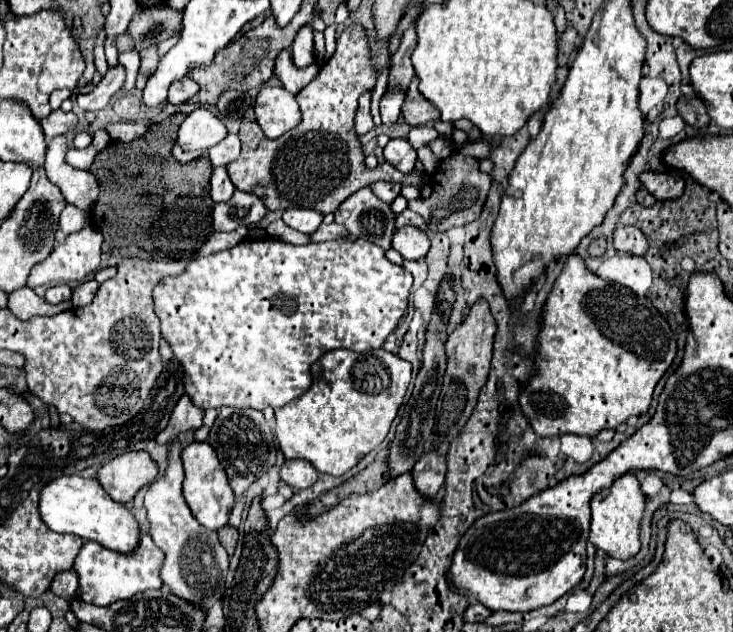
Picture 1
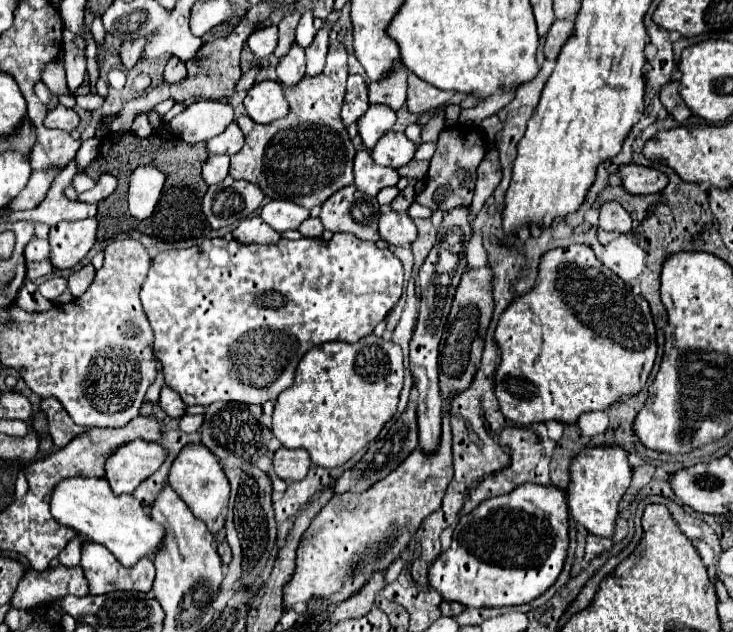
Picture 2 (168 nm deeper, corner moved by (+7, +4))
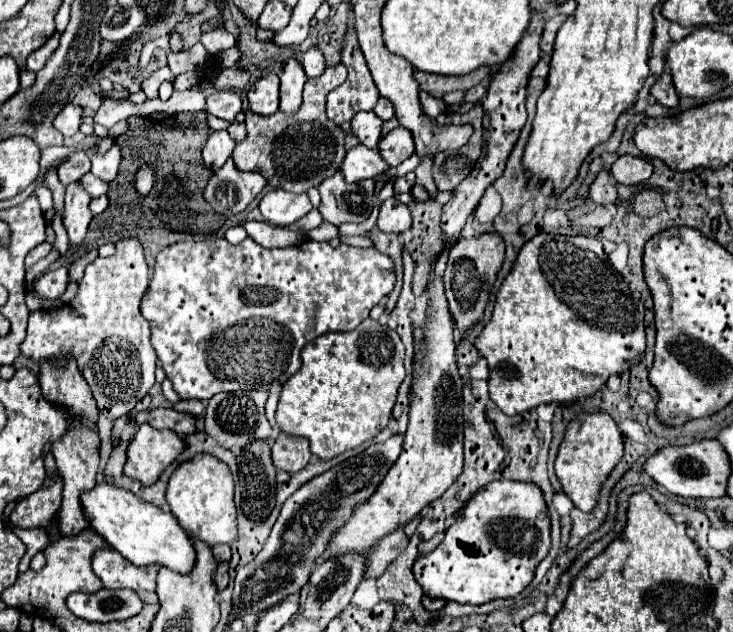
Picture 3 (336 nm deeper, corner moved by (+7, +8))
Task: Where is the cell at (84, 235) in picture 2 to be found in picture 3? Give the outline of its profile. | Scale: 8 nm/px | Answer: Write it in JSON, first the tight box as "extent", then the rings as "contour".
{"extent":[64,180,92,244],"contour":[[[76,180],[66,188],[66,208],[64,208],[64,226],[68,230],[70,244],[80,244],[86,236],[88,224],[92,220],[92,212],[88,208],[92,196],[84,190],[82,182]]]}

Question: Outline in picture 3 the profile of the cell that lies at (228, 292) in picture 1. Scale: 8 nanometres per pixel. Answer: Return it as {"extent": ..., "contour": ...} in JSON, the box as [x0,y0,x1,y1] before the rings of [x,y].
{"extent":[140,238,394,400],"contour":[[[220,238],[216,242],[176,242],[168,248],[164,248],[154,266],[154,276],[150,280],[150,288],[140,304],[142,316],[150,322],[152,330],[152,346],[158,354],[158,360],[162,362],[162,368],[166,376],[172,380],[174,390],[180,398],[196,398],[196,400],[210,400],[218,392],[234,392],[234,390],[268,390],[268,392],[280,392],[282,384],[300,370],[300,350],[326,332],[348,332],[354,330],[362,320],[368,318],[368,312],[372,306],[376,306],[384,296],[388,296],[394,288],[394,264],[386,254],[380,254],[374,248],[356,248],[348,244],[340,244],[338,248],[332,248],[328,242],[314,242],[306,240],[302,244],[290,246],[290,248],[278,248],[278,250],[266,250],[258,246],[252,238],[246,238],[240,244],[230,244],[226,238]]]}

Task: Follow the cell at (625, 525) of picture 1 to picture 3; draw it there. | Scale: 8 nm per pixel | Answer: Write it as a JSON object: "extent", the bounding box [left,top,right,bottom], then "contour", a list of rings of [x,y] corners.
{"extent":[554,412,624,512],"contour":[[[582,412],[568,424],[554,462],[554,472],[562,484],[562,490],[570,496],[576,508],[580,508],[582,512],[590,512],[596,506],[600,486],[610,474],[610,470],[620,462],[622,454],[624,454],[624,438],[610,414]]]}

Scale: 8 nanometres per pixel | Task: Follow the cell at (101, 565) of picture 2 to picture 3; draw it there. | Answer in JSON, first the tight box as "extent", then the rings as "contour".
{"extent":[92,548,158,592],"contour":[[[112,548],[98,550],[94,554],[92,568],[100,576],[104,586],[112,588],[112,590],[128,588],[134,592],[142,592],[142,590],[156,588],[156,574],[158,574],[156,566],[136,568]]]}

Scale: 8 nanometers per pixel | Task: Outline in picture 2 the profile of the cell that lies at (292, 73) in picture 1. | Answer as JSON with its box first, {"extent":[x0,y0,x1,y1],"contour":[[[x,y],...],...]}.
{"extent":[248,26,278,60],"contour":[[[268,26],[268,28],[256,32],[256,34],[252,34],[252,36],[248,38],[248,48],[250,48],[250,52],[254,54],[256,60],[264,60],[264,58],[268,58],[270,54],[274,54],[276,42],[278,42],[276,26]]]}

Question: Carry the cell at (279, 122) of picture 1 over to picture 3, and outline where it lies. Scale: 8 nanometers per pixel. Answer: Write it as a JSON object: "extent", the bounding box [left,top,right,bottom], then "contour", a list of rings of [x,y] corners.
{"extent":[248,74,280,116],"contour":[[[266,74],[256,80],[248,90],[250,110],[262,116],[274,114],[278,110],[278,84],[280,80],[276,74]]]}

